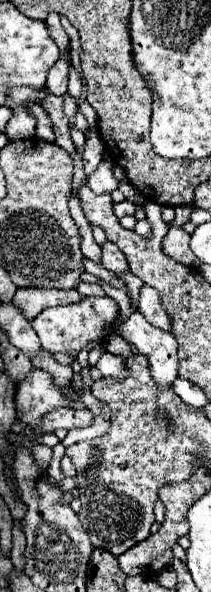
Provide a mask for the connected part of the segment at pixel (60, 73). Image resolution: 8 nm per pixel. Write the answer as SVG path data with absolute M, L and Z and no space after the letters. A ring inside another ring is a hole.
M70 51L60 53L60 59L50 67L46 87L48 91L54 91L54 95L64 95L68 89L68 71L70 71Z

